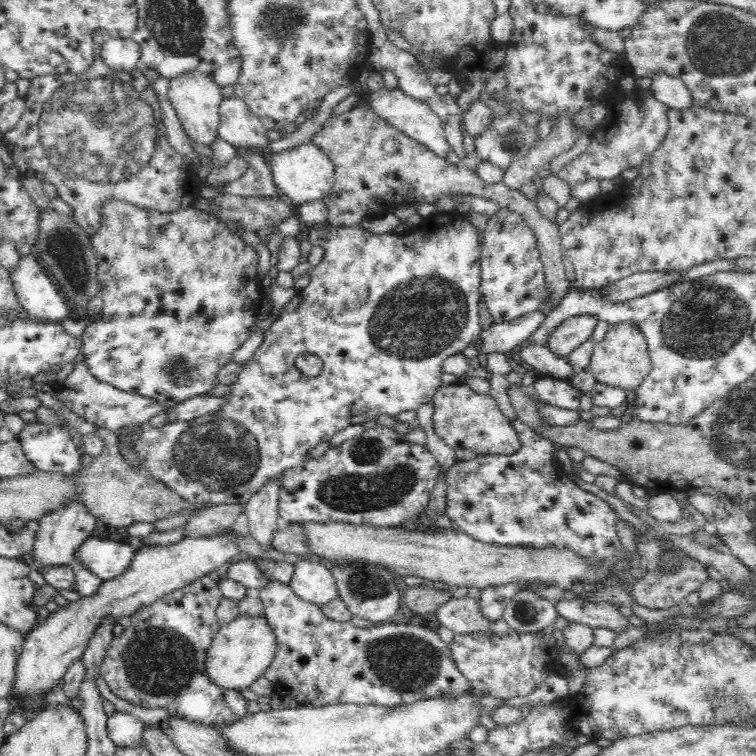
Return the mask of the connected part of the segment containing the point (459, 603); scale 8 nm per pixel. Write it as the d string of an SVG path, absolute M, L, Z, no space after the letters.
M467 596L459 599L450 597L434 610L434 614L442 626L458 634L486 630L490 625L480 613L476 598L471 599Z

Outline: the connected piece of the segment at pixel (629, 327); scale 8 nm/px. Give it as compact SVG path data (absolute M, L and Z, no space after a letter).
M634 321L610 324L604 338L595 344L589 366L598 383L621 387L632 394L652 366L647 338L639 324Z

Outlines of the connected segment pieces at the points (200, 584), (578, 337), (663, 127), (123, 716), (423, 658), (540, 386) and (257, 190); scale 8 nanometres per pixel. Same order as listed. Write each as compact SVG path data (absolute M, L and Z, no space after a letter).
M210 575L201 576L195 581L188 583L182 588L168 592L168 594L162 594L160 598L156 598L154 602L146 604L146 606L140 606L134 614L131 614L131 624L123 633L119 636L113 636L111 642L108 645L102 656L102 663L99 668L99 674L103 676L107 682L110 690L116 694L116 696L126 699L128 702L144 707L144 708L166 708L171 717L181 717L191 721L195 721L204 725L211 725L216 728L219 725L226 725L232 723L233 720L243 718L247 713L246 710L246 700L242 697L241 693L238 691L230 691L226 689L221 689L220 687L214 685L214 683L208 681L208 677L204 675L204 654L206 654L206 648L210 646L210 642L213 638L213 634L218 632L221 627L217 621L217 608L220 606L221 600L223 599L222 591L220 590L219 583L210 578Z
M590 315L574 316L564 320L553 331L546 345L560 357L570 354L576 346L591 338L594 324L598 323L596 317Z
M651 88L618 92L608 102L605 118L593 129L588 148L554 175L567 182L569 188L586 180L619 180L624 170L640 166L660 146L668 129L669 108L656 98Z
M116 712L108 719L108 731L117 747L140 748L143 746L143 733L147 726L134 714Z
M270 581L271 584L268 588L262 589L258 592L259 598L263 601L265 606L265 619L267 624L271 627L272 633L276 641L276 650L274 650L274 656L272 656L272 662L266 669L265 675L268 680L273 682L275 688L275 695L287 700L294 705L302 706L326 706L337 705L340 703L350 703L357 705L380 705L389 709L394 709L400 705L413 705L418 701L429 701L432 699L446 699L446 701L455 701L460 697L465 697L473 692L471 682L460 672L457 667L453 654L449 644L442 641L438 637L438 633L428 627L418 625L415 622L396 624L392 622L376 623L370 625L368 628L358 628L352 624L352 621L346 622L334 621L332 619L324 617L318 609L318 605L306 602L301 598L298 598L296 594L292 593L292 589L288 585L282 584L278 581Z
M550 377L539 378L530 390L539 397L540 402L564 410L578 409L583 395L568 382Z
M248 151L248 155L250 168L240 178L229 182L223 192L287 199L274 180L266 154L262 151Z

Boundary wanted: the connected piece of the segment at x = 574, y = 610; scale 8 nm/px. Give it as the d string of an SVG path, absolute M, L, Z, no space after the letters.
M570 596L555 604L559 616L586 626L608 628L616 634L628 628L628 619L612 603L591 603L581 598Z

